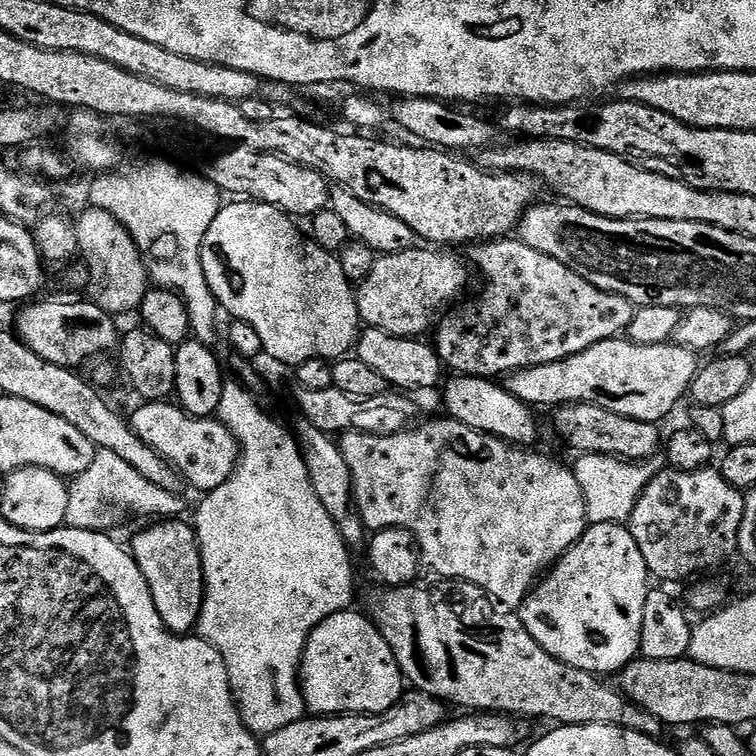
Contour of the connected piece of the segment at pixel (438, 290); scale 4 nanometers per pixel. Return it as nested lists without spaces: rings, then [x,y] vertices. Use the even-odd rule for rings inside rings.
[[[413,246],[407,248],[405,252],[386,252],[377,255],[376,261],[370,266],[370,274],[366,274],[366,278],[359,281],[355,289],[356,306],[361,321],[367,327],[377,328],[391,336],[423,337],[425,335],[423,332],[428,327],[429,331],[437,317],[445,311],[444,304],[455,305],[468,284],[469,265],[463,259],[460,261],[458,257],[447,256],[444,252],[447,251],[433,250],[428,246]]]

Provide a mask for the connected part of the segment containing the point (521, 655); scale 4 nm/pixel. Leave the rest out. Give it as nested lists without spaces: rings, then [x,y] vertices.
[[[441,579],[432,583],[436,584],[429,588],[376,586],[363,605],[368,619],[375,624],[382,638],[386,638],[396,663],[400,665],[401,676],[415,691],[430,694],[448,706],[457,704],[460,710],[503,712],[513,718],[537,716],[540,720],[553,720],[551,723],[556,726],[612,724],[615,728],[634,730],[644,736],[663,737],[666,725],[654,718],[654,714],[630,702],[613,685],[612,689],[603,684],[599,675],[578,670],[551,656],[513,617],[512,620],[508,617],[511,615],[507,611],[497,607],[481,587],[464,580]]]

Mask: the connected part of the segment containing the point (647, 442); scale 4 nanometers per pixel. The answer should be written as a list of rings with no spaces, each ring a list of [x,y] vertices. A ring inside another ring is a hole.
[[[562,404],[551,413],[552,424],[556,432],[580,454],[593,452],[603,456],[618,456],[622,460],[648,462],[653,458],[656,447],[661,447],[660,428],[634,418],[626,418],[622,414],[614,414],[614,410],[602,410],[602,406],[593,404]]]

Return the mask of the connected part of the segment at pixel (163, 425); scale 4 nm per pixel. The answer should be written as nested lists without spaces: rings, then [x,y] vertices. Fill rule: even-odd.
[[[153,400],[139,405],[130,415],[132,433],[200,494],[213,492],[236,469],[238,445],[231,432],[216,418],[197,418],[188,415],[179,404],[168,400]]]

